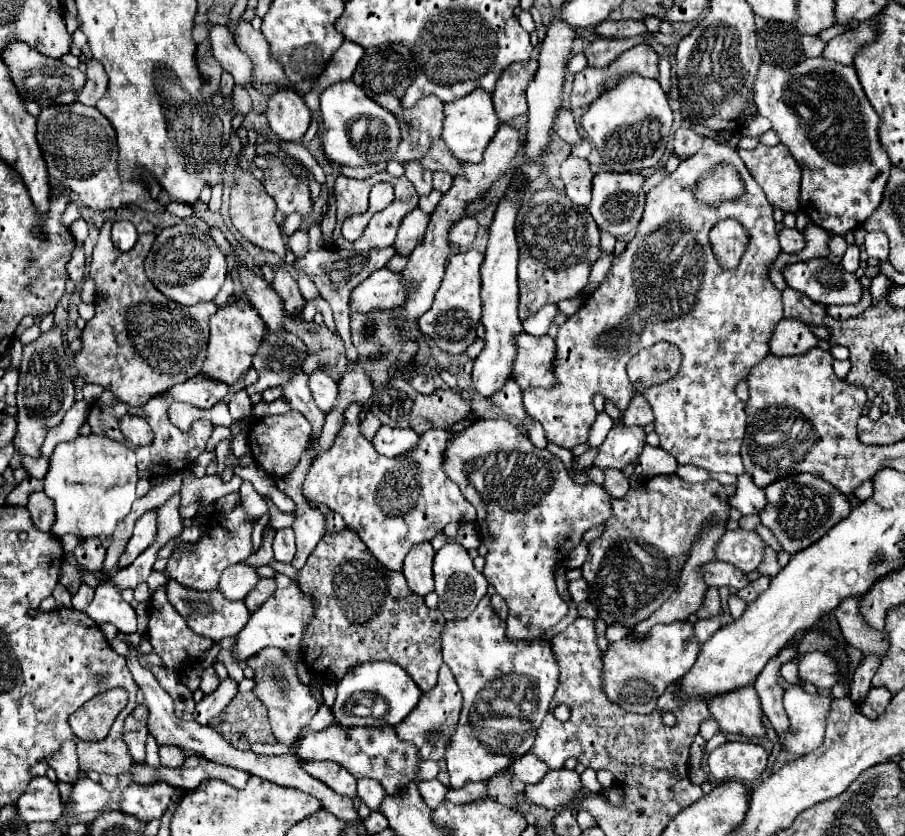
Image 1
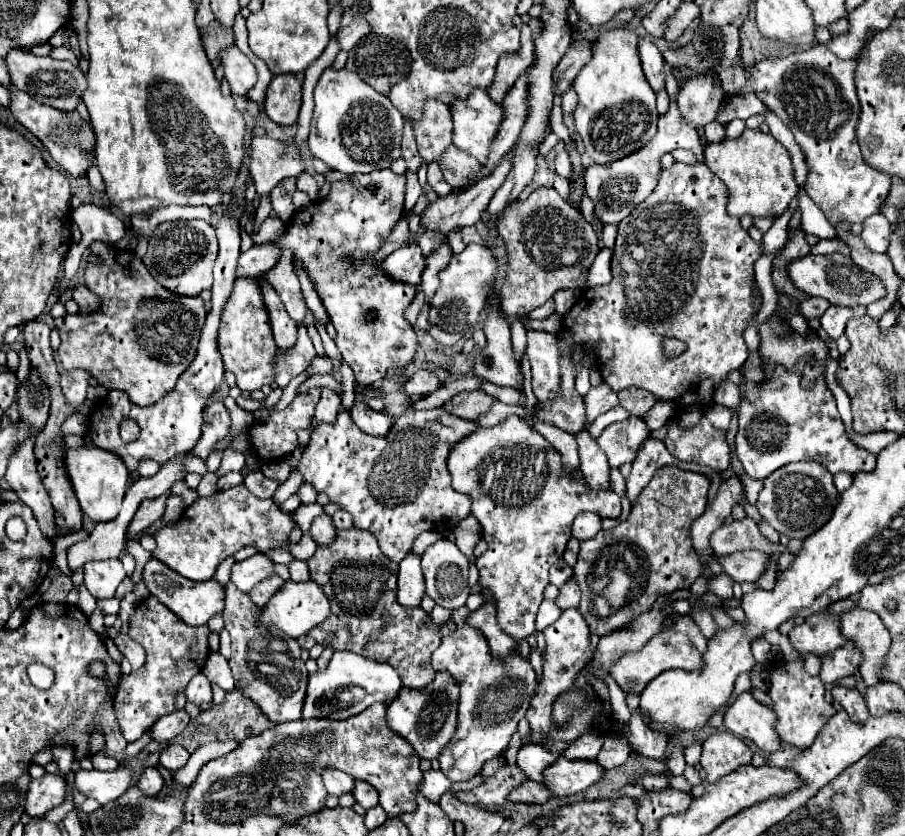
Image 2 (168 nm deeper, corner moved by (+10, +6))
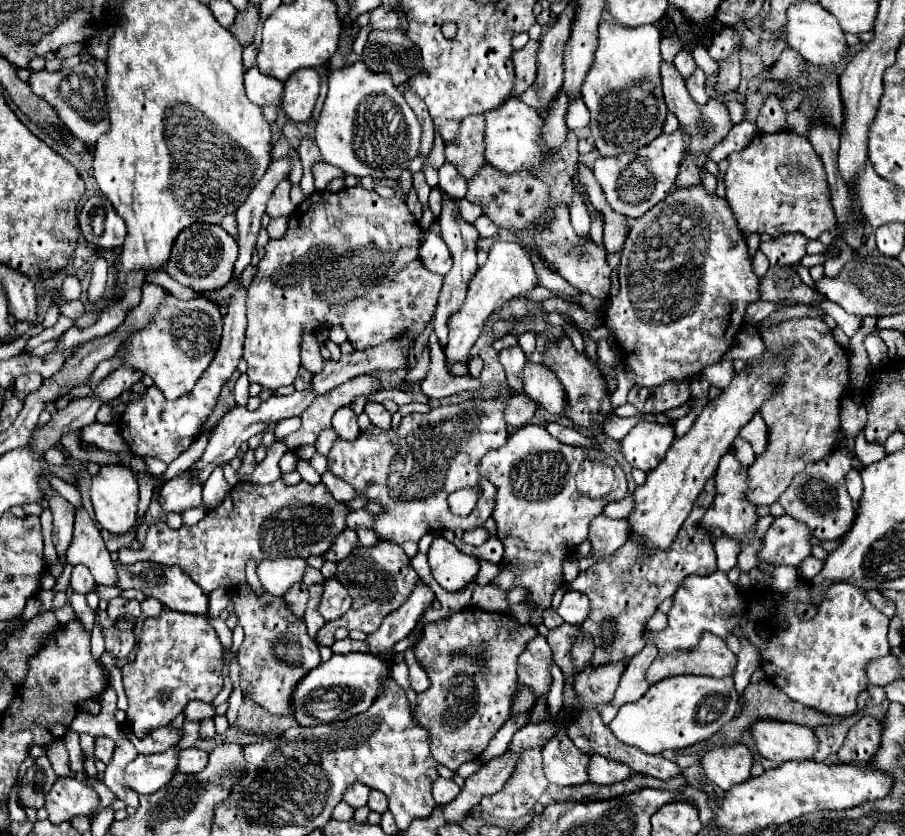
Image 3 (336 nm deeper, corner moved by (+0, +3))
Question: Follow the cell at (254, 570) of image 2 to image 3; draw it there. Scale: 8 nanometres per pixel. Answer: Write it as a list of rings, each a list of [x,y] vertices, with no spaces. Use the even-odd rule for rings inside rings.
[[[268,559],[262,561],[256,569],[258,579],[264,587],[266,593],[282,597],[294,583],[302,581],[302,575],[306,571],[306,561],[304,559]]]

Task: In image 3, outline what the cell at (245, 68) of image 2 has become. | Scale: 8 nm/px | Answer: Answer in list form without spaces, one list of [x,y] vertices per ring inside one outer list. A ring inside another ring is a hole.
[[[256,67],[246,71],[244,85],[248,99],[256,105],[276,105],[282,99],[282,81],[276,81],[274,77],[264,77]]]

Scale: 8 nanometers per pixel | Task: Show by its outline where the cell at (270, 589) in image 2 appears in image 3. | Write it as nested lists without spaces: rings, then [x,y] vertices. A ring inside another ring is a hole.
[[[304,583],[302,585],[292,585],[292,589],[288,589],[288,593],[284,593],[284,603],[288,605],[288,609],[296,617],[304,615],[306,601],[308,601],[308,587]]]

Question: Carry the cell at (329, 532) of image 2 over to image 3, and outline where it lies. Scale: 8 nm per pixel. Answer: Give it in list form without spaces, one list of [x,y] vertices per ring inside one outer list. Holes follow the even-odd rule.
[[[344,529],[344,533],[340,533],[340,537],[336,537],[336,541],[332,541],[332,549],[328,549],[328,553],[324,555],[328,561],[342,561],[344,557],[350,555],[350,551],[354,551],[358,547],[358,537],[356,531]]]

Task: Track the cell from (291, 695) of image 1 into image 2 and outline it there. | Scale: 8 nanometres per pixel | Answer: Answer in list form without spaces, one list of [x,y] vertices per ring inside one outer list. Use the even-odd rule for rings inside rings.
[[[232,582],[226,584],[224,594],[224,628],[232,636],[230,668],[236,680],[236,688],[246,694],[272,722],[300,720],[302,698],[306,694],[306,664],[302,660],[302,648],[294,638],[280,632],[274,626],[260,626],[258,614],[262,610],[250,600],[250,596],[238,590]]]

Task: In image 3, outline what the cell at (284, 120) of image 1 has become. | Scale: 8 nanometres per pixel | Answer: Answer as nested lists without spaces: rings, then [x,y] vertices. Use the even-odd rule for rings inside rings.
[[[300,69],[284,83],[282,109],[294,123],[310,119],[320,91],[320,75],[316,69]]]

